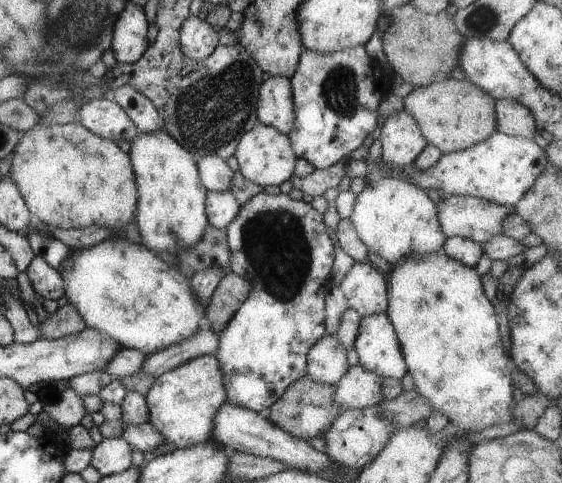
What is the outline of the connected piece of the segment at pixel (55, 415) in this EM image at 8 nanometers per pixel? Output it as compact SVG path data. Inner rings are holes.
M71 388L60 393L52 402L44 404L43 409L55 423L59 423L65 429L83 422L86 415L81 396Z

